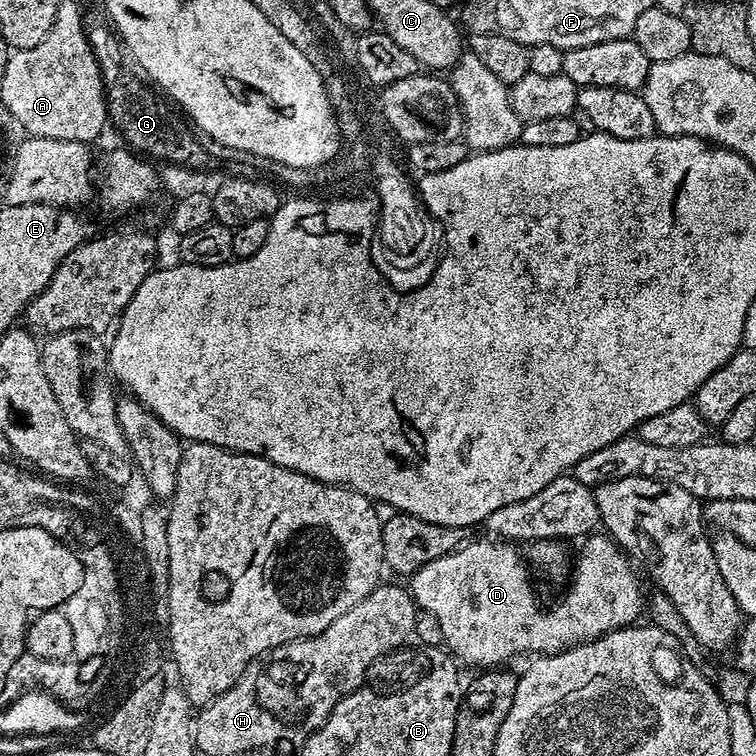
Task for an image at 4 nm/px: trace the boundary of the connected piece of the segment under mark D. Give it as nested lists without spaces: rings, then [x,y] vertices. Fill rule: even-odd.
[[[592,534],[583,541],[584,549],[581,550],[580,556],[575,557],[574,571],[570,576],[570,583],[567,585],[568,593],[557,602],[553,608],[539,608],[536,605],[536,592],[532,589],[534,585],[533,577],[530,575],[530,569],[522,555],[521,549],[515,543],[505,542],[499,538],[487,538],[488,540],[469,539],[467,542],[455,548],[450,554],[446,554],[442,558],[434,558],[434,562],[426,562],[426,566],[422,566],[422,570],[418,570],[410,578],[410,591],[412,598],[416,602],[417,609],[434,614],[434,618],[438,618],[438,626],[442,626],[442,634],[444,635],[444,644],[454,655],[457,661],[465,660],[468,664],[481,664],[479,667],[484,670],[492,670],[497,666],[504,666],[508,659],[515,652],[536,652],[532,654],[551,654],[553,652],[565,652],[567,648],[575,648],[578,644],[587,644],[589,640],[597,640],[599,636],[606,632],[613,632],[615,628],[627,628],[635,625],[641,619],[642,609],[646,604],[646,596],[640,593],[640,580],[636,577],[633,561],[626,555],[625,549],[621,548],[611,536],[607,534]]]

